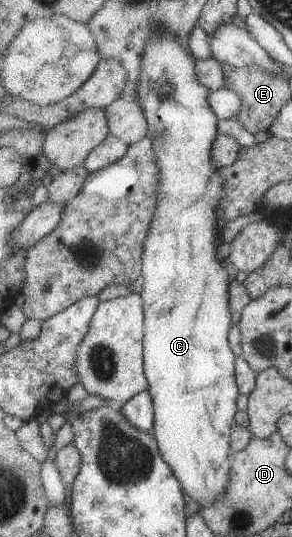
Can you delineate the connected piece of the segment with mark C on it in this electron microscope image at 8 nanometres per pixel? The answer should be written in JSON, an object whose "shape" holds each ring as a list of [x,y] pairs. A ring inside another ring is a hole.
{"shape":[[[164,30],[152,38],[150,45],[147,47],[144,63],[142,66],[142,77],[140,78],[139,94],[140,105],[145,109],[145,116],[149,123],[149,136],[153,139],[155,154],[158,156],[158,163],[162,170],[162,185],[160,186],[160,203],[154,218],[143,253],[143,292],[144,305],[146,309],[146,329],[147,334],[144,340],[144,367],[145,374],[148,378],[150,387],[149,391],[153,395],[156,423],[153,435],[157,439],[159,448],[162,451],[163,458],[175,471],[177,478],[183,485],[184,492],[191,499],[199,503],[201,507],[205,504],[212,504],[230,485],[231,463],[231,433],[234,429],[235,415],[237,415],[237,399],[239,399],[240,388],[236,381],[236,360],[237,355],[233,353],[229,345],[229,331],[233,326],[232,314],[230,311],[230,283],[227,269],[221,265],[221,260],[217,259],[217,245],[219,244],[218,236],[215,235],[215,219],[222,200],[226,196],[226,179],[219,175],[218,166],[214,165],[212,149],[216,141],[217,123],[219,119],[210,107],[210,90],[199,83],[195,67],[197,59],[194,59],[189,50],[170,33],[170,30]]]}

